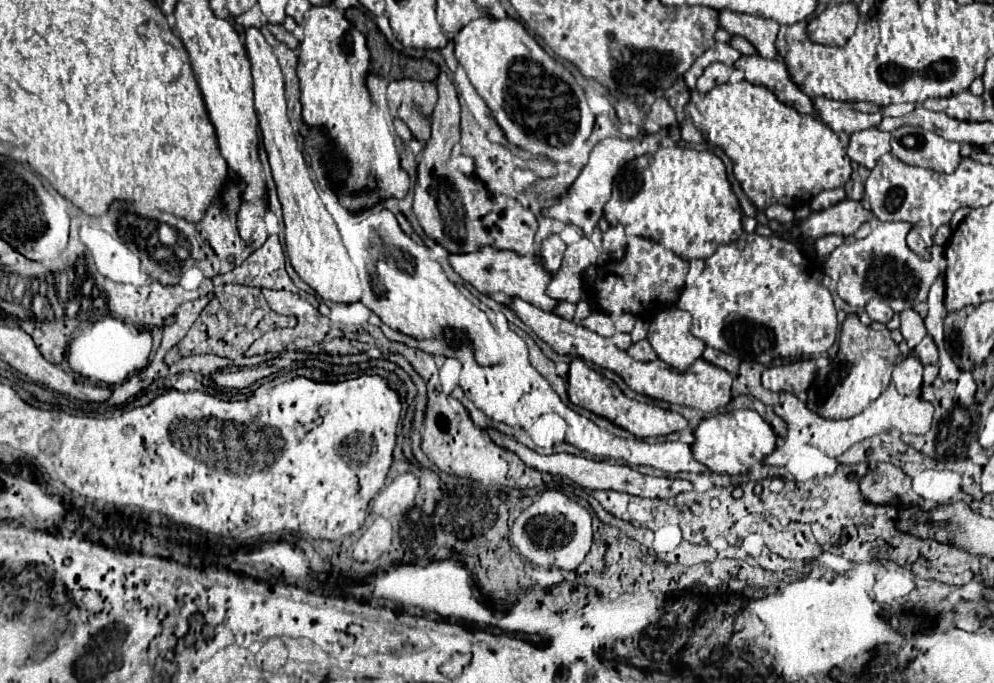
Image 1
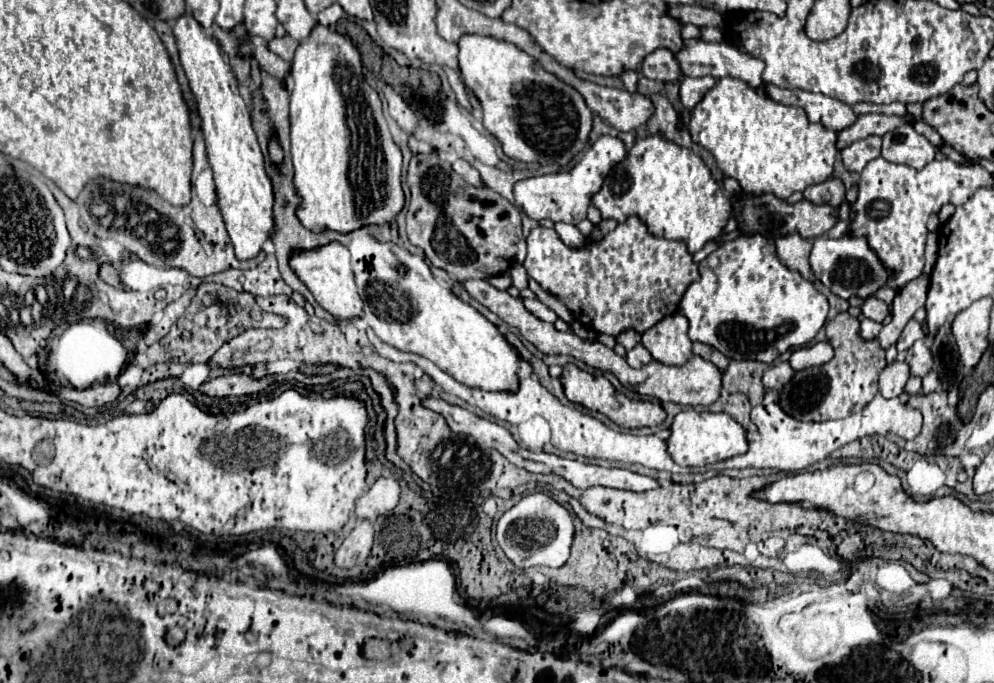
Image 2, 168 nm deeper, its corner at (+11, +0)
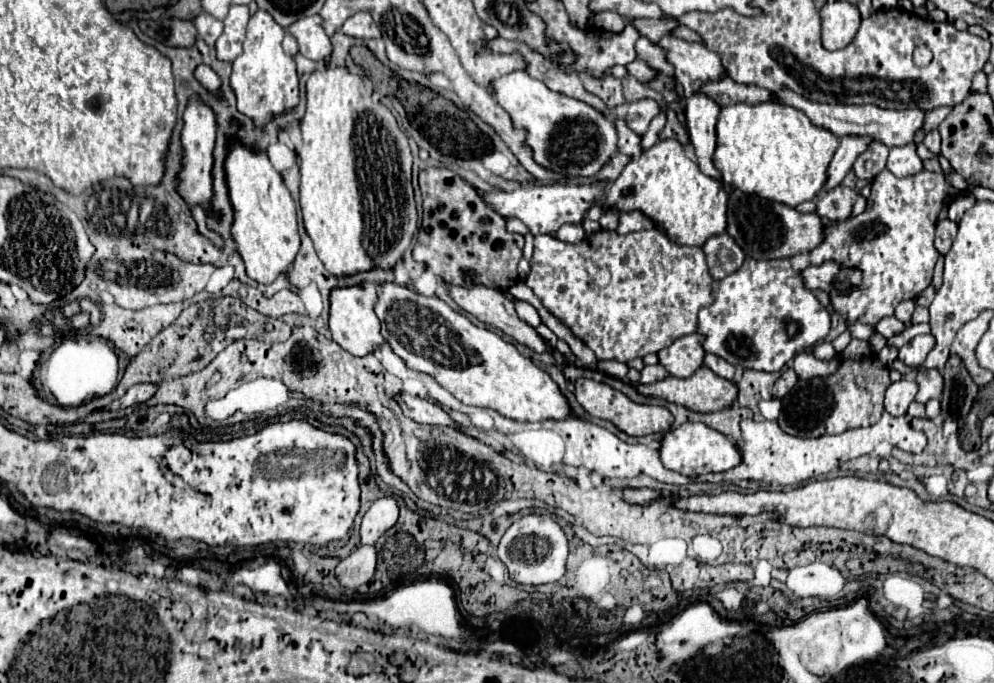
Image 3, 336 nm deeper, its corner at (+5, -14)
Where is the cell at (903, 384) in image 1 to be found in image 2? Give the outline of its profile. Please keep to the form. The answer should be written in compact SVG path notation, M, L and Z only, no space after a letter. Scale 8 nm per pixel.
M894 360L880 372L880 394L884 398L894 398L904 392L904 386L910 378L910 368L906 362Z

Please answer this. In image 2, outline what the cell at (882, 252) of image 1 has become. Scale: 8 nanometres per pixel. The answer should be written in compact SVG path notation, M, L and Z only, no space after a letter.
M842 236L840 240L830 238L816 238L812 252L810 252L810 266L816 276L826 288L832 290L832 294L848 300L852 296L868 298L874 296L890 278L894 278L894 272L884 266L884 262L878 258L878 254L870 248L866 236Z

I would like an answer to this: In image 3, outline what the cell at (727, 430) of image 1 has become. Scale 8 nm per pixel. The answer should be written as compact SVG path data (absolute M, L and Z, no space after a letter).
M686 422L680 428L664 434L662 446L660 446L660 460L668 470L674 470L684 476L698 476L708 472L730 470L738 466L738 462L742 462L742 456L738 454L738 448L734 446L734 442L728 440L724 434L708 428L702 422Z

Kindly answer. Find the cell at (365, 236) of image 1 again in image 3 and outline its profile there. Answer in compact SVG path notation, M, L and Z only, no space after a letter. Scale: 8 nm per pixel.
M380 284L378 286L378 306L376 314L382 322L382 336L388 340L392 350L406 362L408 368L416 372L430 374L436 382L446 388L454 398L462 404L492 408L510 420L520 422L542 422L542 420L566 420L572 416L572 408L566 396L560 392L556 382L538 366L532 364L530 358L524 358L512 344L502 340L488 328L480 328L472 324L466 316L454 312L446 302L432 296L418 296L408 286Z

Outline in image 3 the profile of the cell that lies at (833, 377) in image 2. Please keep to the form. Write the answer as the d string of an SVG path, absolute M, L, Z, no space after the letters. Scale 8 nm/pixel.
M870 356L868 360L856 362L856 360L842 360L838 372L830 374L828 378L812 378L804 382L804 392L802 392L802 380L794 386L794 390L782 398L782 412L778 416L778 424L786 434L800 436L800 438L818 438L822 434L842 434L852 428L860 426L872 426L880 420L884 412L884 392L890 386L888 378L888 368L880 364L878 358Z

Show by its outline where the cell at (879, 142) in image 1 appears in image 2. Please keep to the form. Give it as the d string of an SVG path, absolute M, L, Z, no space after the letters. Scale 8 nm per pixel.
M868 136L868 138L856 140L850 146L842 148L840 156L842 156L846 170L862 172L870 160L880 156L880 144L882 144L880 136Z

